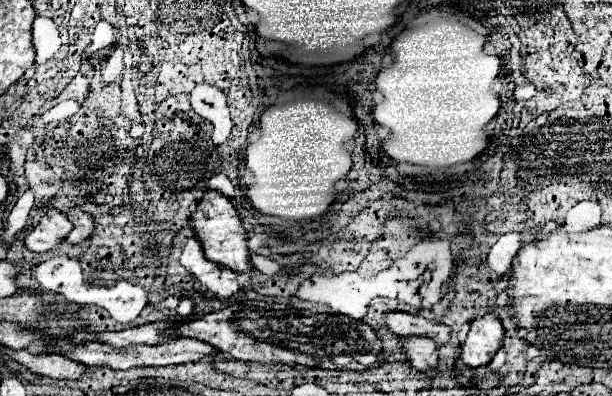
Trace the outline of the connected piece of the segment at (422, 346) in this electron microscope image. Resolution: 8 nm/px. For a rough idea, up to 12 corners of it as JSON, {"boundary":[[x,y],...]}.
{"boundary":[[403,336],[407,364],[425,372],[437,366],[431,338]]}

